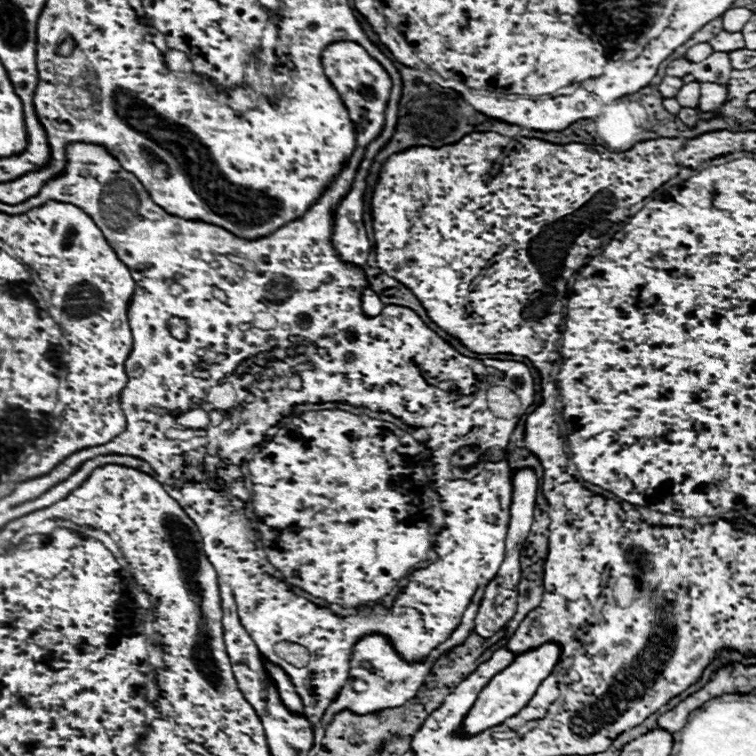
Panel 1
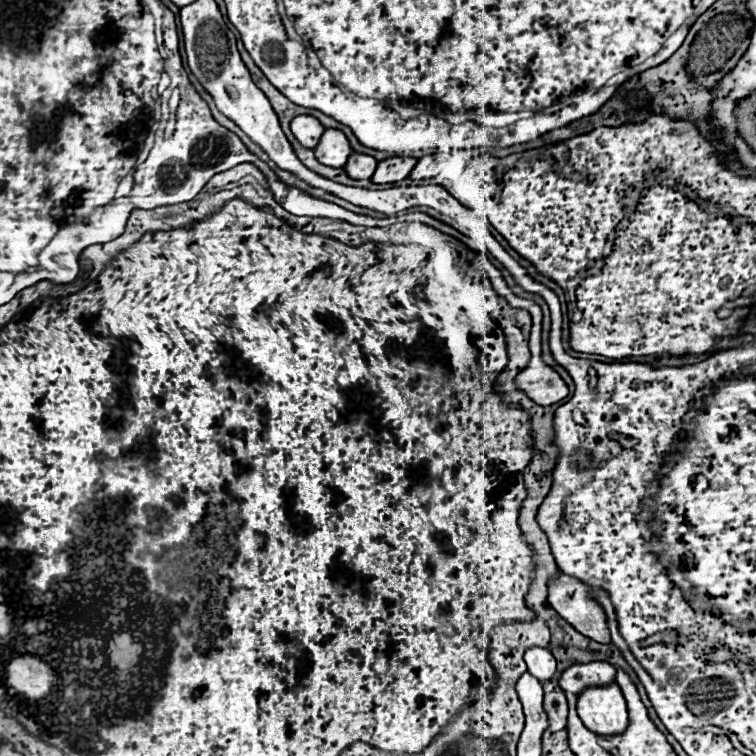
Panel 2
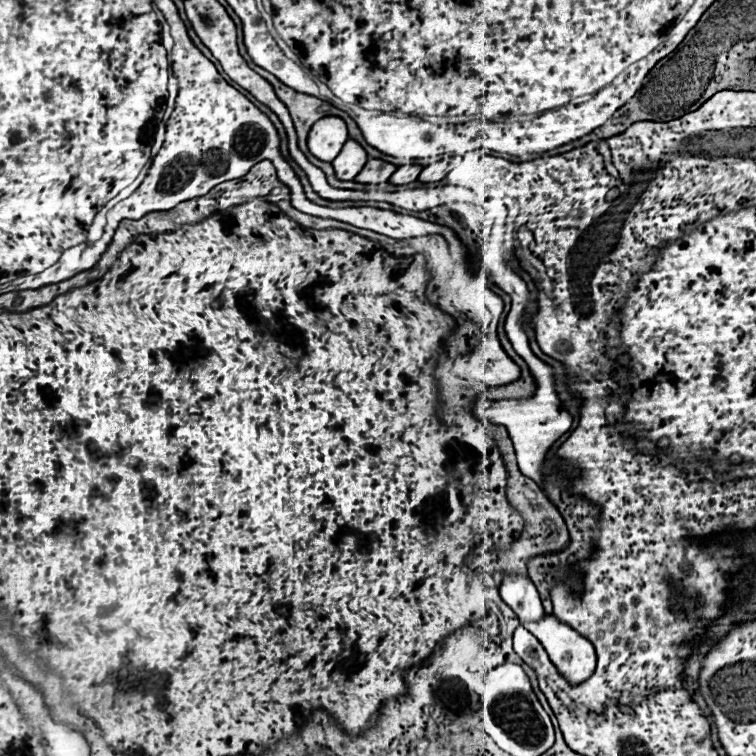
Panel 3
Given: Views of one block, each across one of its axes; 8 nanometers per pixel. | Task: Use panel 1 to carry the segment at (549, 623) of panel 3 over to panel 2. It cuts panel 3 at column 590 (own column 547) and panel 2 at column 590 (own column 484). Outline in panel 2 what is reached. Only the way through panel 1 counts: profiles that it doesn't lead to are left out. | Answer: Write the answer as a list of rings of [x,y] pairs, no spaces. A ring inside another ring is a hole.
[[[616,682],[582,690],[576,710],[584,726],[596,734],[620,734],[628,724],[626,700]]]

